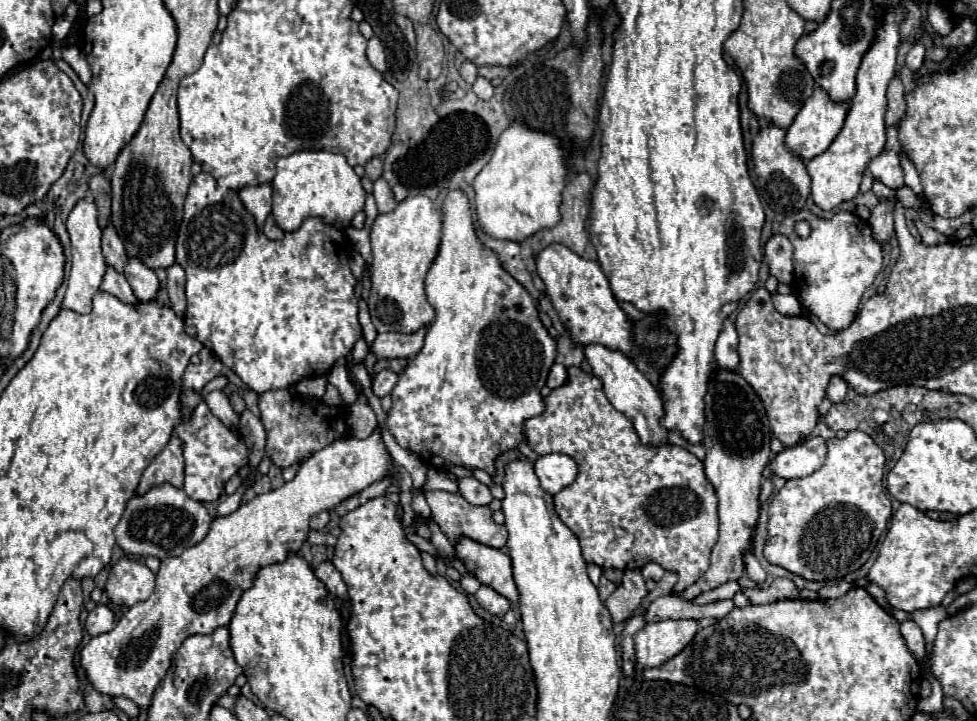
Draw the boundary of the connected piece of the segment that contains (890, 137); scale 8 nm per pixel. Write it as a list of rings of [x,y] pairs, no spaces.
[[[890,125],[886,127],[884,151],[868,163],[868,171],[872,173],[874,179],[878,179],[888,187],[902,187],[904,173],[900,167],[900,155],[902,155],[902,149],[898,143],[898,127]]]

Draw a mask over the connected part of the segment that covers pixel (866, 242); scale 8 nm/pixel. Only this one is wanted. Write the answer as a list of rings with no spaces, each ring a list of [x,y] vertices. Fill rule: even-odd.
[[[802,209],[794,215],[788,215],[780,223],[780,233],[786,235],[794,245],[794,273],[796,273],[796,285],[798,285],[798,299],[800,299],[802,307],[806,311],[810,311],[812,315],[816,315],[832,331],[840,331],[840,329],[848,327],[854,321],[860,297],[872,285],[872,281],[876,279],[876,275],[882,269],[882,245],[872,237],[872,229],[868,227],[868,223],[860,221],[854,213],[848,213],[848,211],[836,213],[832,219],[820,219],[820,217],[812,215],[808,209]],[[802,219],[808,221],[812,227],[812,231],[806,239],[798,237],[794,231],[796,221],[802,221]]]

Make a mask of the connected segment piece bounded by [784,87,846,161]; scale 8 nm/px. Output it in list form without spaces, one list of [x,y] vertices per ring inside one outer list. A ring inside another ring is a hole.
[[[816,87],[814,95],[804,103],[802,111],[796,115],[792,125],[786,129],[784,143],[796,157],[800,157],[804,161],[810,161],[816,155],[824,153],[826,147],[830,147],[830,143],[834,141],[834,135],[838,135],[838,131],[842,129],[842,119],[844,117],[846,117],[846,105],[844,103],[842,105],[832,103],[830,97],[826,95],[826,91]]]

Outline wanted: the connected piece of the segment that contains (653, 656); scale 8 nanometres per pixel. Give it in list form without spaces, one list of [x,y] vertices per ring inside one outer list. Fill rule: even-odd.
[[[668,619],[644,625],[636,635],[636,661],[640,669],[658,667],[678,655],[698,633],[696,619]]]

